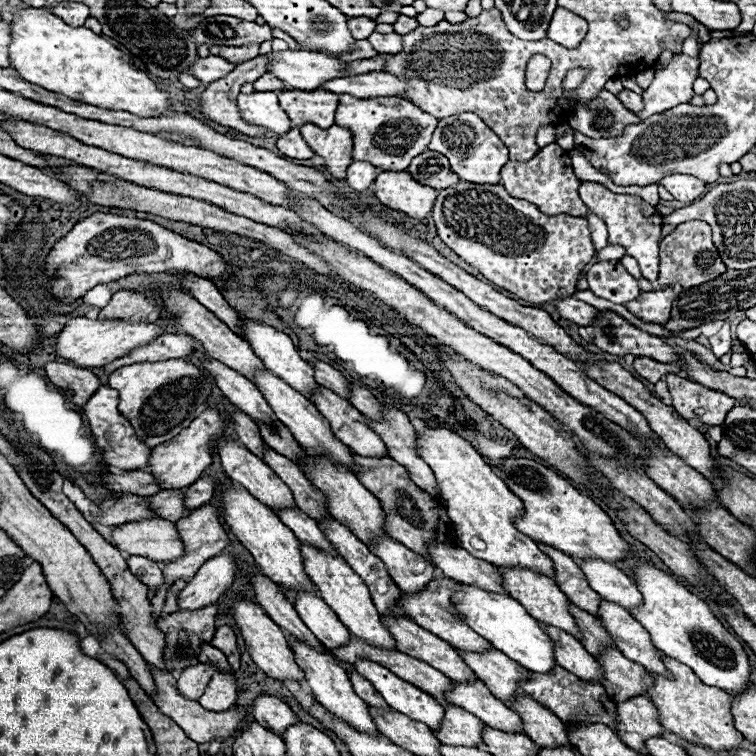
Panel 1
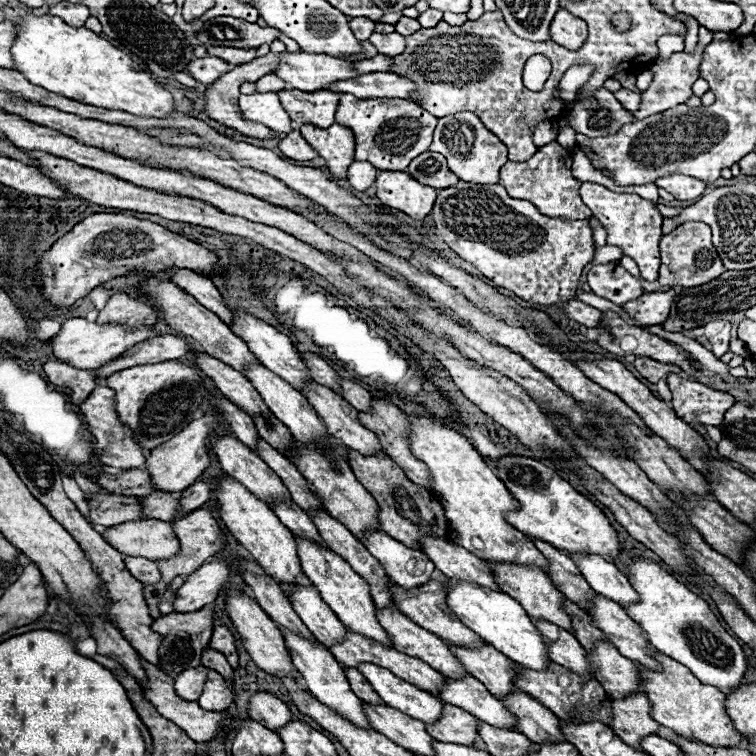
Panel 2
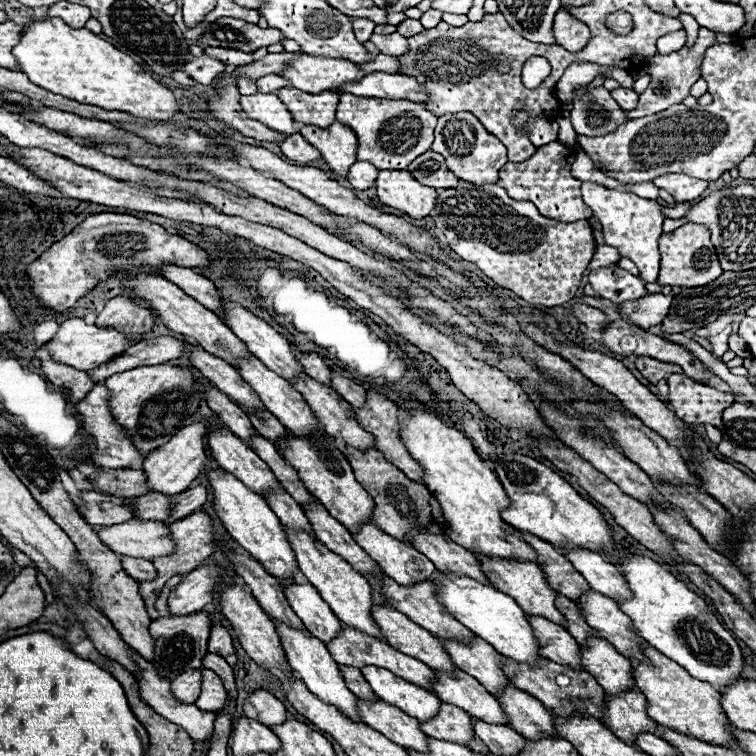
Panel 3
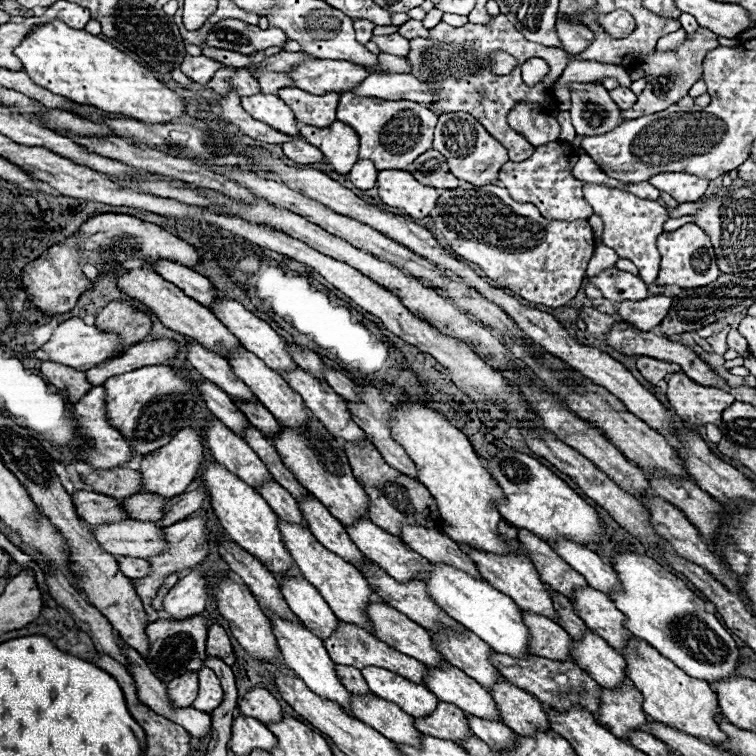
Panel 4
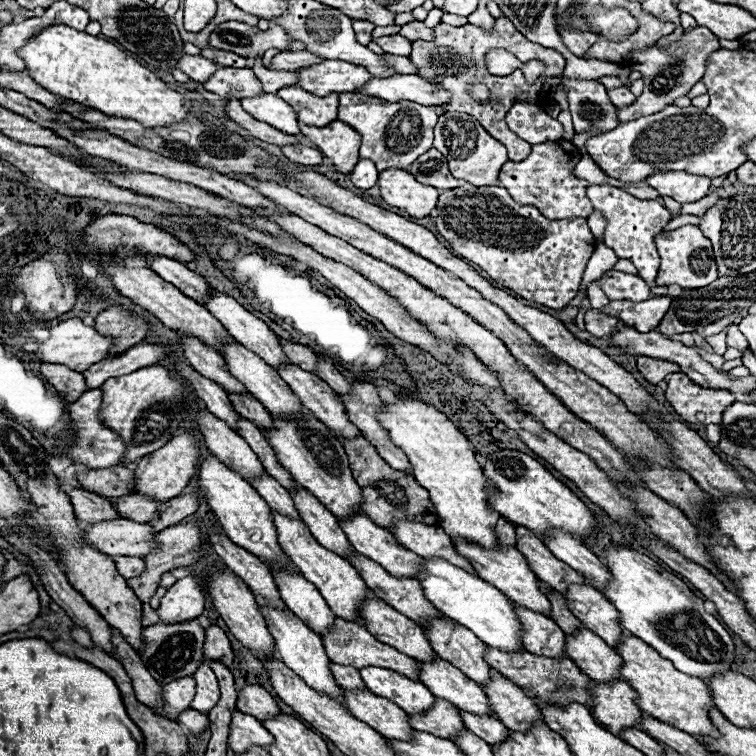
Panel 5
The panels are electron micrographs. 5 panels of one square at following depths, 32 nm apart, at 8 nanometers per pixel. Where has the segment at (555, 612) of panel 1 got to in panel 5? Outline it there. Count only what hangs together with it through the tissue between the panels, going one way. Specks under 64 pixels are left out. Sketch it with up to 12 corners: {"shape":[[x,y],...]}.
{"shape":[[500,518],[500,552],[452,540],[478,576],[514,604],[548,616],[538,576]]}

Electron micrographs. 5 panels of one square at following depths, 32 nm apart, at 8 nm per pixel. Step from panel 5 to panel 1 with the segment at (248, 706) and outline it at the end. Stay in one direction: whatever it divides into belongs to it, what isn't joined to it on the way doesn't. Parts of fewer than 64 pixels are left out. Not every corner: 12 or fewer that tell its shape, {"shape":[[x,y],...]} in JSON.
{"shape":[[258,696],[250,714],[260,726],[282,736],[300,722],[288,704]]}

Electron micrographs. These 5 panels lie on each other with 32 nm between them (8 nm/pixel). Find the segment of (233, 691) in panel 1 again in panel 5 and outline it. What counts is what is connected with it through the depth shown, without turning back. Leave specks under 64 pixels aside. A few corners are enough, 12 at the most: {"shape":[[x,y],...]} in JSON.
{"shape":[[206,662],[196,670],[192,708],[210,712],[220,700],[218,680]]}

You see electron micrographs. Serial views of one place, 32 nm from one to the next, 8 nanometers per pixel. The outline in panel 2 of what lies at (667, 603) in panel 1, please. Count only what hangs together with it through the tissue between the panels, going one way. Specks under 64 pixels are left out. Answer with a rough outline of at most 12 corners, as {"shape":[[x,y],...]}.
{"shape":[[652,560],[624,610],[658,652],[724,692],[746,684],[742,646],[702,598]]}

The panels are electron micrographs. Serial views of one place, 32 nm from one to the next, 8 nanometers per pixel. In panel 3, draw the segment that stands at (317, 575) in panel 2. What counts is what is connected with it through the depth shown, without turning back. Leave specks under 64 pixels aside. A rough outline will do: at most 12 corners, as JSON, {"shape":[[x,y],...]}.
{"shape":[[286,528],[300,570],[354,630],[386,642],[368,580],[306,532]]}

